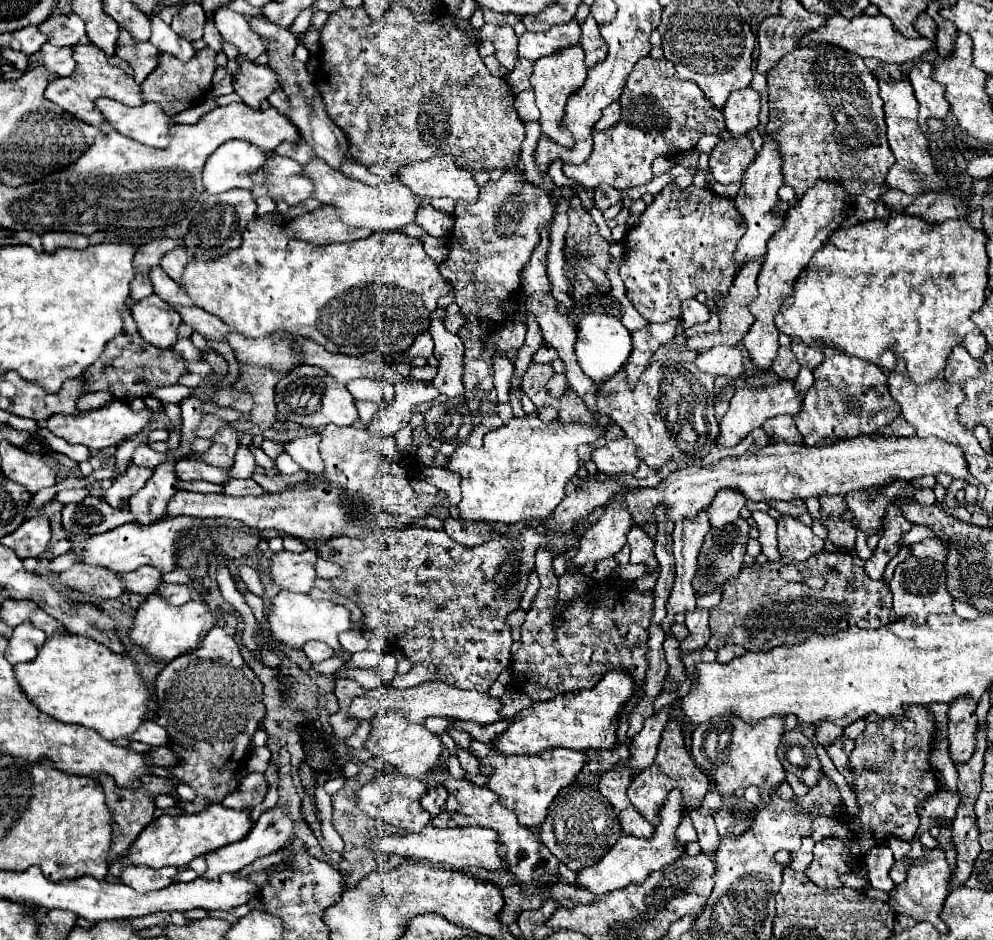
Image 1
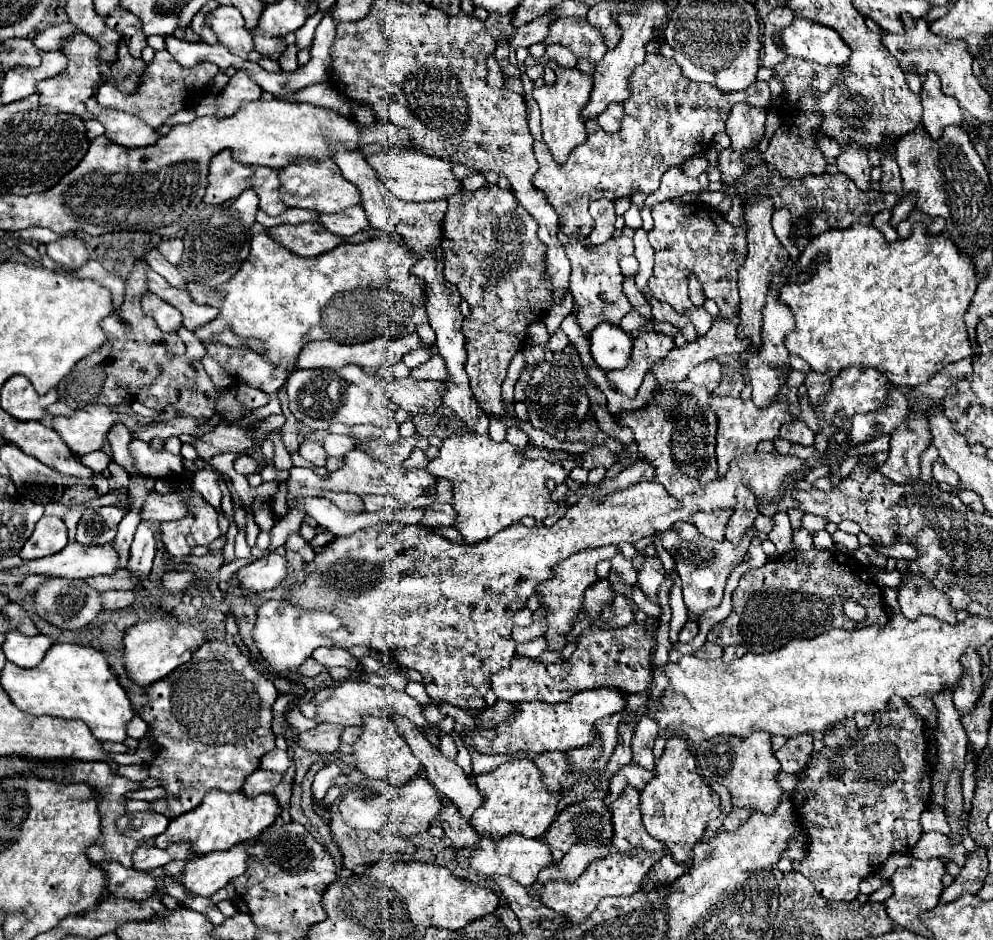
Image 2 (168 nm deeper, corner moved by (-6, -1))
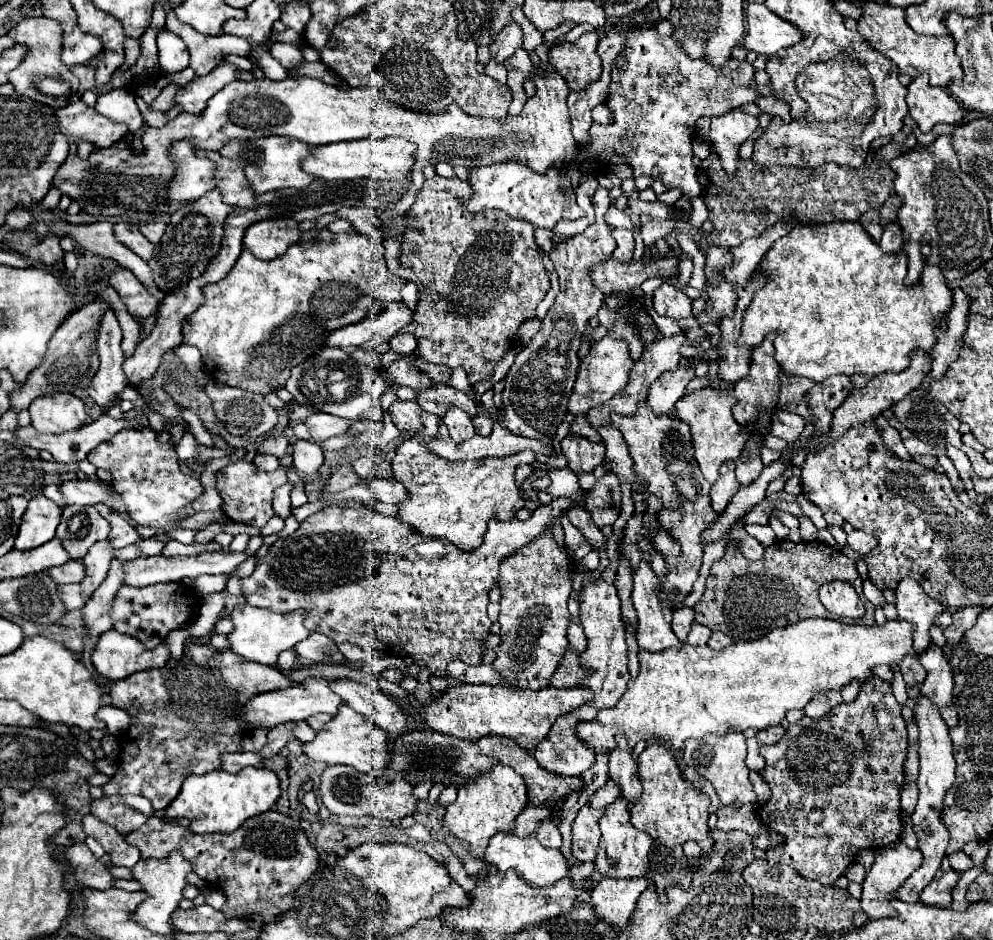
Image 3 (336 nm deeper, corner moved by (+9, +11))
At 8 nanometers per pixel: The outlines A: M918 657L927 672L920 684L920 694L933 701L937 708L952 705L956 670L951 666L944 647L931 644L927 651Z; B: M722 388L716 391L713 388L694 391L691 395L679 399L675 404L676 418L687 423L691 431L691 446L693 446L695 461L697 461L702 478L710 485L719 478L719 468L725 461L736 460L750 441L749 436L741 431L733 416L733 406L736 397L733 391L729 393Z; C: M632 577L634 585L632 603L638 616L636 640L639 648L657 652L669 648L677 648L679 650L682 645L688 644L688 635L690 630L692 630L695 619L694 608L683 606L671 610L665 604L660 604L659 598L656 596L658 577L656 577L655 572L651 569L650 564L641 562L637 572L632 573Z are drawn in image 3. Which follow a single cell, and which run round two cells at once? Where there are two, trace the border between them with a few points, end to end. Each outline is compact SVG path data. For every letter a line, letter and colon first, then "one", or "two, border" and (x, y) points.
A: one
B: one
C: two, border (673, 610), (671, 617), (672, 632), (684, 643)

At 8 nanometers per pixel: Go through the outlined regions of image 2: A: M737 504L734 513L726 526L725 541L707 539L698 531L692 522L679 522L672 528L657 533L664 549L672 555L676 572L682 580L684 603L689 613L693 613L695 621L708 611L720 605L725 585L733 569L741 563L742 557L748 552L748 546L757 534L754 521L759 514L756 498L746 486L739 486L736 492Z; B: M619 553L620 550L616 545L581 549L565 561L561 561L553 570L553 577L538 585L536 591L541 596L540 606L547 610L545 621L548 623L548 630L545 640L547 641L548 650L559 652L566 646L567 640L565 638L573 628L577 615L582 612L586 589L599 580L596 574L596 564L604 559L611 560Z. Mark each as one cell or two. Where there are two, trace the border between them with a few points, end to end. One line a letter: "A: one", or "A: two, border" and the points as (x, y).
A: two, border (752, 525), (741, 537), (737, 545), (730, 540), (725, 540)
B: one

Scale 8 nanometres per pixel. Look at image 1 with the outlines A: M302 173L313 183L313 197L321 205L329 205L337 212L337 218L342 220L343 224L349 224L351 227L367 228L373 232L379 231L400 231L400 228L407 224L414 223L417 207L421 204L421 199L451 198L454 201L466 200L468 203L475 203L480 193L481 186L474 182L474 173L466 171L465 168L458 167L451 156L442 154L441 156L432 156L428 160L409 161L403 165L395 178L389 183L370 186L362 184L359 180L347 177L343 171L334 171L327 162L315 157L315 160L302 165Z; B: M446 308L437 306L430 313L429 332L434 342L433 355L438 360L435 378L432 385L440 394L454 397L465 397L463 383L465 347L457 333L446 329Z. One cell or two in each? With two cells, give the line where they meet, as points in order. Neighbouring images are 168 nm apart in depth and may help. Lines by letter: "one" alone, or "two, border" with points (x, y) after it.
A: two, border (395, 176), (404, 186), (421, 198)
B: one

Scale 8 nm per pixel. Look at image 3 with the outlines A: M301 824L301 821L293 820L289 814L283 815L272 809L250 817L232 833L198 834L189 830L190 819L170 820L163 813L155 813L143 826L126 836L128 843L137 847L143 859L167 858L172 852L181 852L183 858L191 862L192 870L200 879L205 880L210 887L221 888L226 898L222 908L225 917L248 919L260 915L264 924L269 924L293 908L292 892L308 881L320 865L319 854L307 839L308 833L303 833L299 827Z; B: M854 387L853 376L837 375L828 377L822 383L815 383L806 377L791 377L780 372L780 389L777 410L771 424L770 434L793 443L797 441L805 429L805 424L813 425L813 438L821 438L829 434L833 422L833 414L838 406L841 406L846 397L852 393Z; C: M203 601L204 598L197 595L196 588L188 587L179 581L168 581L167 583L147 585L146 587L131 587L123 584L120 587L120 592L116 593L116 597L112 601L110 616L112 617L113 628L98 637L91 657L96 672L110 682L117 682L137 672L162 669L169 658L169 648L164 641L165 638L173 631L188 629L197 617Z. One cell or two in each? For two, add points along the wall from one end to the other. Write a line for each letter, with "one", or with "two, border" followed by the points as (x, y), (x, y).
A: one
B: two, border (777, 409), (797, 411), (806, 422)
C: two, border (113, 629), (134, 636), (148, 649), (154, 648), (163, 641)

